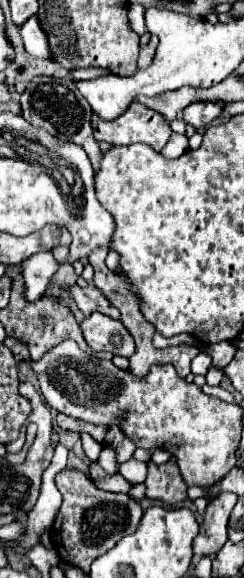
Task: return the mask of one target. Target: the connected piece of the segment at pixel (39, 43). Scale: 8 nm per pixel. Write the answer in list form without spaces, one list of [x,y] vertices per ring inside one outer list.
[[[31,17],[23,23],[21,37],[29,55],[41,57],[41,59],[53,59],[53,51],[49,49],[49,37],[37,17]]]

